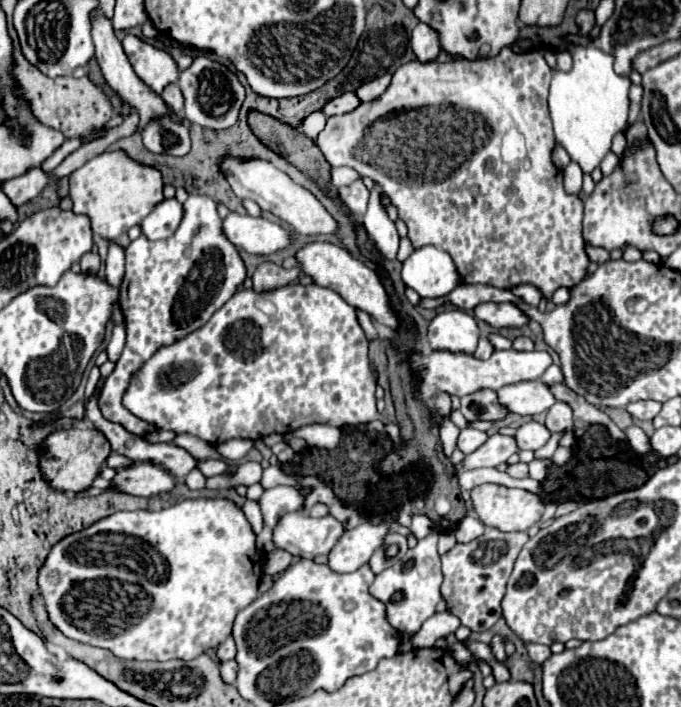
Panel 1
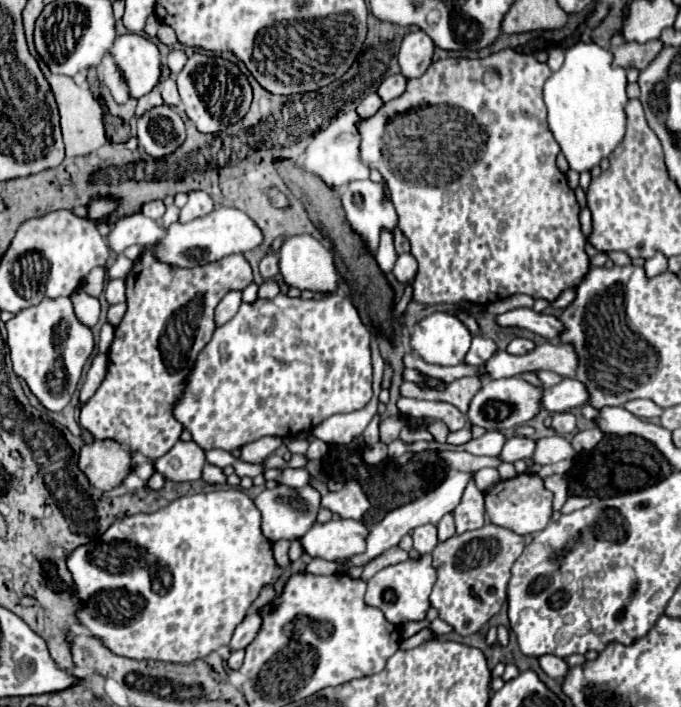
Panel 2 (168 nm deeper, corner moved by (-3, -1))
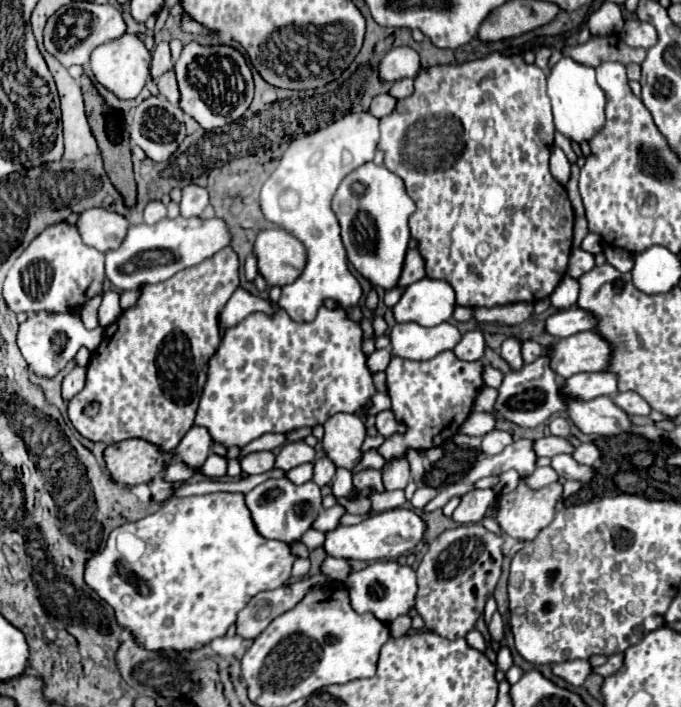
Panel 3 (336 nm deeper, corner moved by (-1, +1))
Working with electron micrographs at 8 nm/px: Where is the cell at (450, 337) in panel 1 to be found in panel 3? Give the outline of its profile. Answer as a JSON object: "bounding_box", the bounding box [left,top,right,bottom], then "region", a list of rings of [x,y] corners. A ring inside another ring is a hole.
{"bounding_box":[390,323,460,361],"region":[[[398,323],[390,331],[392,353],[402,359],[426,361],[442,351],[452,351],[460,343],[460,331],[452,323],[422,327],[418,323]]]}

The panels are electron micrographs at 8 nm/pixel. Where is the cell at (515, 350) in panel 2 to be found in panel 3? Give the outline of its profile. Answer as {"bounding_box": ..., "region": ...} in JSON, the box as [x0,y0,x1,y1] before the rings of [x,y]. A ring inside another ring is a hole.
{"bounding_box":[500,337,522,371],"region":[[[508,337],[502,347],[500,347],[500,355],[508,361],[508,365],[516,371],[522,369],[522,339],[518,337]]]}

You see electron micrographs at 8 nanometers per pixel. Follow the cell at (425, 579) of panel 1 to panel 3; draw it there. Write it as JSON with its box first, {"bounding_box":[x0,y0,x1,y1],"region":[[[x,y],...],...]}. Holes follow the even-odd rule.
{"bounding_box":[344,561,418,623],"region":[[[376,561],[368,565],[362,571],[354,571],[344,585],[350,591],[352,607],[358,613],[374,613],[376,619],[382,623],[390,623],[400,615],[406,615],[414,603],[416,603],[416,593],[418,593],[418,581],[416,581],[416,571],[410,565],[400,565],[398,561]]]}

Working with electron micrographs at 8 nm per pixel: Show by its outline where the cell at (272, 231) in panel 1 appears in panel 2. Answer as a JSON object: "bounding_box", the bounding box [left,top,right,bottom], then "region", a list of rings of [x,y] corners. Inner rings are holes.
{"bounding_box":[152,207,262,267],"region":[[[222,207],[204,217],[192,219],[188,223],[180,223],[180,221],[172,223],[166,229],[166,235],[152,245],[152,255],[154,255],[154,259],[168,263],[172,267],[194,267],[194,263],[206,265],[206,263],[218,261],[218,259],[234,255],[234,253],[246,253],[248,249],[254,249],[260,243],[262,243],[262,233],[258,231],[256,223],[246,213],[242,213],[238,209]],[[190,249],[200,249],[202,259],[194,261],[194,259],[186,257],[186,251],[190,251]]]}

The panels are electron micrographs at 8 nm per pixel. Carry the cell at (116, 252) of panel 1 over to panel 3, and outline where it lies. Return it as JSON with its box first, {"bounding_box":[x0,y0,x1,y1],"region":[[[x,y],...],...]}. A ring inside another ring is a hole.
{"bounding_box":[98,291,122,327],"region":[[[106,291],[102,305],[100,305],[100,311],[98,311],[100,327],[108,327],[110,323],[114,323],[116,317],[120,317],[120,313],[122,313],[122,309],[120,309],[120,303],[118,303],[118,293]]]}

